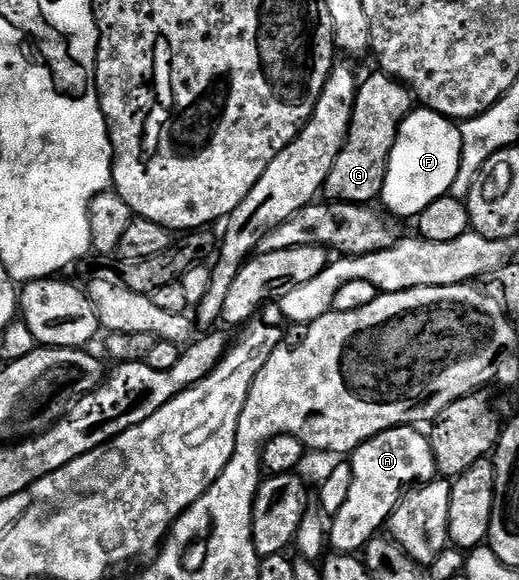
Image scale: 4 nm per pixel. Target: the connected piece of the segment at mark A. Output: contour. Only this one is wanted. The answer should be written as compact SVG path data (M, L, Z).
M418 427L390 428L369 438L350 453L353 486L345 506L329 520L329 544L335 552L362 553L367 543L384 531L403 493L420 482L436 479L435 458L430 439Z

